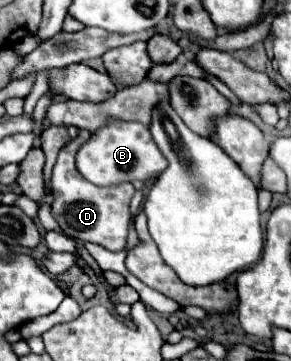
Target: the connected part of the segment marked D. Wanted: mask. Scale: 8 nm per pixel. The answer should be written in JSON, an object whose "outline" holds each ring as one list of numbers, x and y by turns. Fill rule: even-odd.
{"outline":[[81,130,73,142,65,144,59,150,51,178,47,182,49,184,47,188,51,190,51,196,53,196,51,214,59,222,61,230,67,232,69,236,75,236,79,240,89,240,89,242,105,246,107,250,117,252,125,248,127,224,129,224,129,202,135,194,135,188,133,184,101,188,87,182,75,168,75,152,77,152,77,146,81,146,85,138,89,138,89,132]]}

